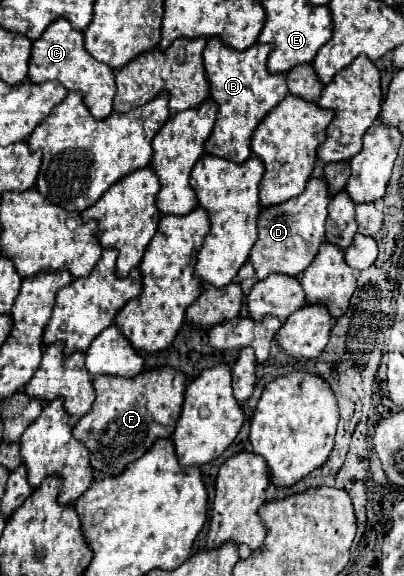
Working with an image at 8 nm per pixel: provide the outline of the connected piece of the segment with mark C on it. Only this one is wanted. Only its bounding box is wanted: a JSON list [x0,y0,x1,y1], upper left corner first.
[28,20,114,120]

